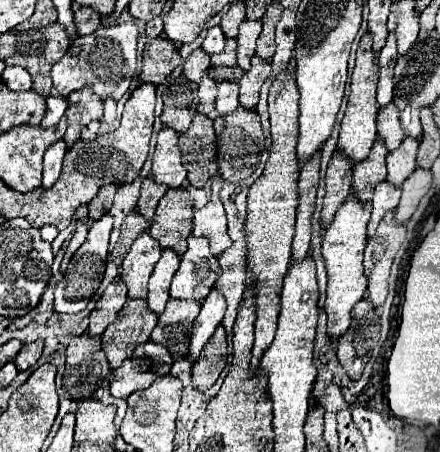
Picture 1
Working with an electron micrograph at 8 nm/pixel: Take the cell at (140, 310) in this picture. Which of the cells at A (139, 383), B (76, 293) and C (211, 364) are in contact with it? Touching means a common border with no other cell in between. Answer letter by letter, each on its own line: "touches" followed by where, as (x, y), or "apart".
A: touches (130, 355)
B: apart
C: apart

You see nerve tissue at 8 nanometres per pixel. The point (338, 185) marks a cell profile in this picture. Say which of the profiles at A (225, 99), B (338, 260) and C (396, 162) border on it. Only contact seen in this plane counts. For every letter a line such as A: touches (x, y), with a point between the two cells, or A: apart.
A: apart
B: touches (336, 211)
C: apart

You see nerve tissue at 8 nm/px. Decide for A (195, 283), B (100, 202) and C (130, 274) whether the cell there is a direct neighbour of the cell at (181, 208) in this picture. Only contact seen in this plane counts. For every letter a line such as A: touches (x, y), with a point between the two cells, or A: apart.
A: touches (186, 245)
B: apart
C: touches (155, 239)

